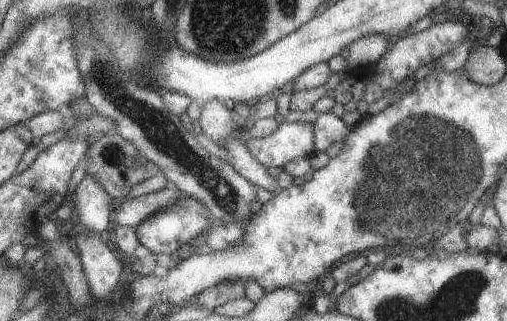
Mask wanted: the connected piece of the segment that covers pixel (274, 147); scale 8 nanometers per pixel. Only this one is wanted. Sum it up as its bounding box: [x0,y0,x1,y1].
[246,118,314,170]

